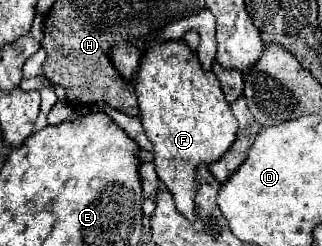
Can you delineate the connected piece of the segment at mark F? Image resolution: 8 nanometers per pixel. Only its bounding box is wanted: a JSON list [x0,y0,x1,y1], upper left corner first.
[134,41,238,219]

